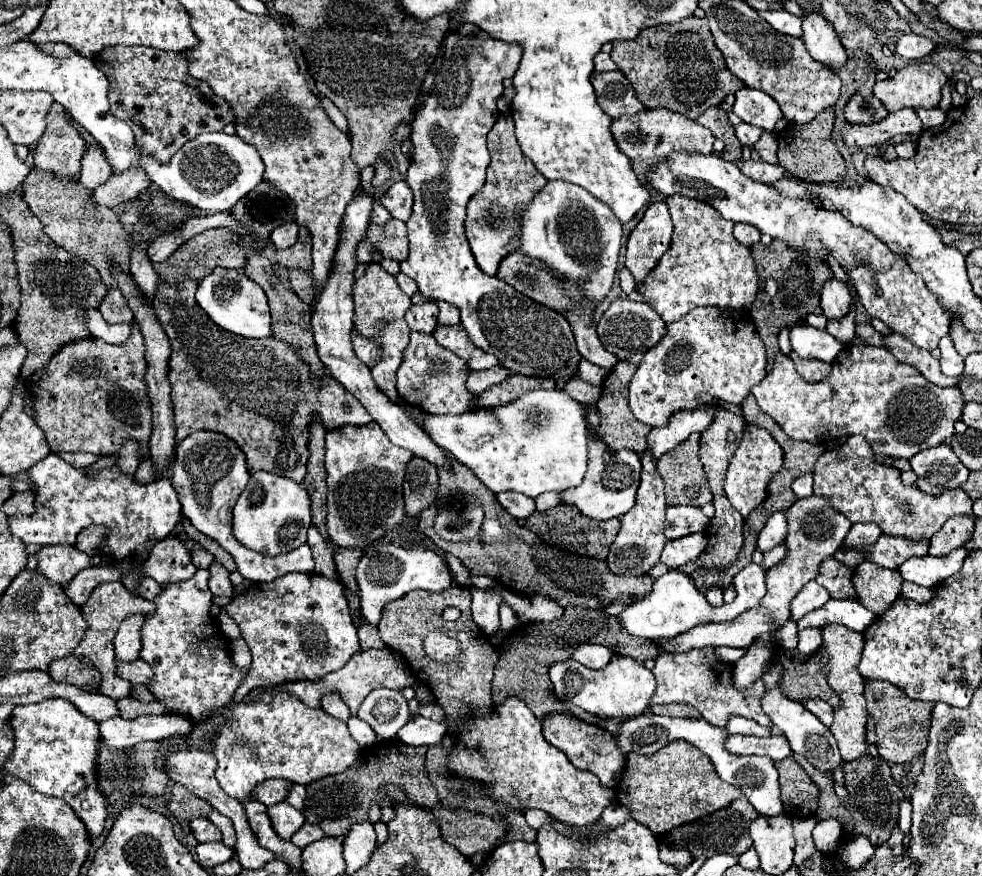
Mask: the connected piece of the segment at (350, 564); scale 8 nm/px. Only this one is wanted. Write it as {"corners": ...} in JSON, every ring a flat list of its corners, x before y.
{"corners":[[355,547,355,549,335,549,335,565,337,565,337,573,339,579,343,583,343,587,349,593,357,593,357,581,355,581,355,573,357,573,357,561,361,559,363,549]]}

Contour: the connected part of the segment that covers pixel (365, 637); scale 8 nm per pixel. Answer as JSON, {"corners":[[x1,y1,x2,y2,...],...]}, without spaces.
{"corners":[[361,617,361,625,359,625,359,641,361,641,361,649,383,649,385,643,379,637,377,627,367,625,365,617]]}

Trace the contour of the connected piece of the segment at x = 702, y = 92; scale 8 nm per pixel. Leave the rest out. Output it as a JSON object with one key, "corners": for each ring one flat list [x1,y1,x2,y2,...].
{"corners":[[687,17,673,25,647,27,635,39,613,41,611,59,631,81,635,97,647,109,665,107,693,121,709,107,721,105,725,95,745,87,741,79,729,73,725,59,713,41,707,19,699,17]]}

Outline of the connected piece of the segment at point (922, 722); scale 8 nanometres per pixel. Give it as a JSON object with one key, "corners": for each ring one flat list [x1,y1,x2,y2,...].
{"corners":[[879,679,865,681,865,701,867,701,869,717,873,717,875,723,875,733,877,733,875,747,885,761,907,763,925,751,933,703,909,699,899,687]]}

